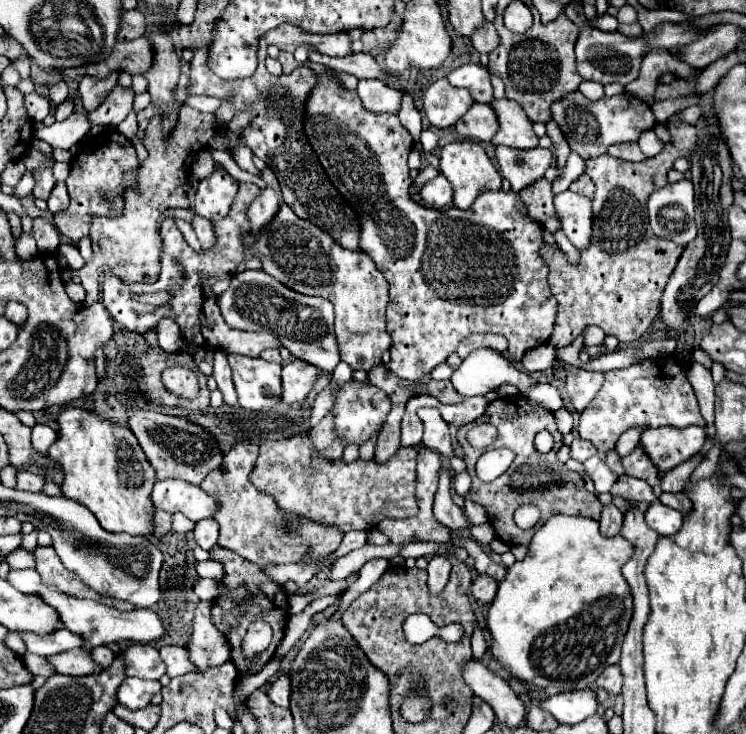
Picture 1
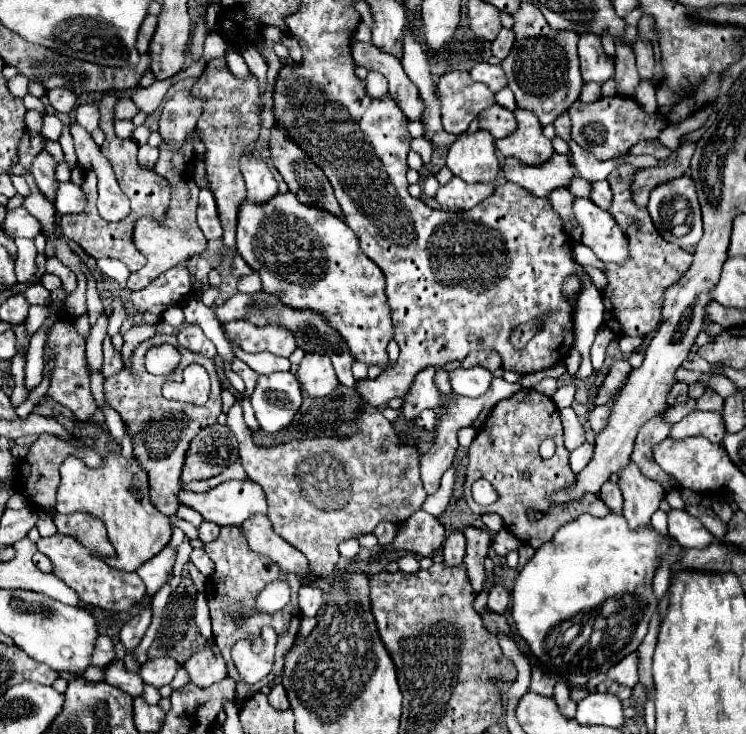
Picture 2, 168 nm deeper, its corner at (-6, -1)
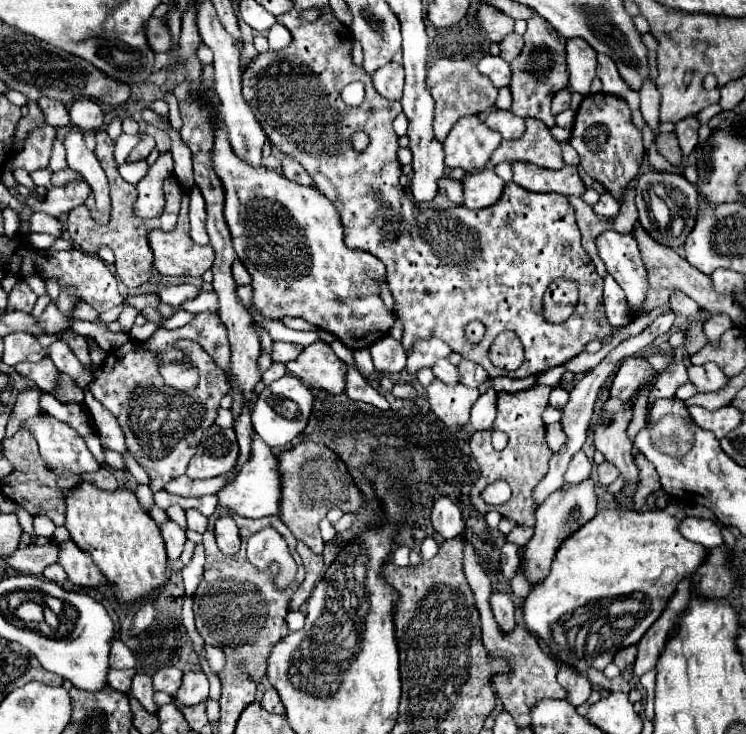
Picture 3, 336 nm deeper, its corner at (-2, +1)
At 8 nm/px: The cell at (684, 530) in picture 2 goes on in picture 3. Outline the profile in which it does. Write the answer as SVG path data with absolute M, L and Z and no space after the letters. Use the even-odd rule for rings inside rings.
M685 518L679 526L681 534L691 540L697 542L705 548L717 548L723 546L723 534L721 528L713 522L713 520L703 520L703 518Z

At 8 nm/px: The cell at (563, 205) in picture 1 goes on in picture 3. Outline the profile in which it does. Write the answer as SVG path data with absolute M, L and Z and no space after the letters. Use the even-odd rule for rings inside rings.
M605 232L597 238L597 248L609 274L625 290L631 308L641 310L649 284L635 238L631 234L625 236L619 232Z

